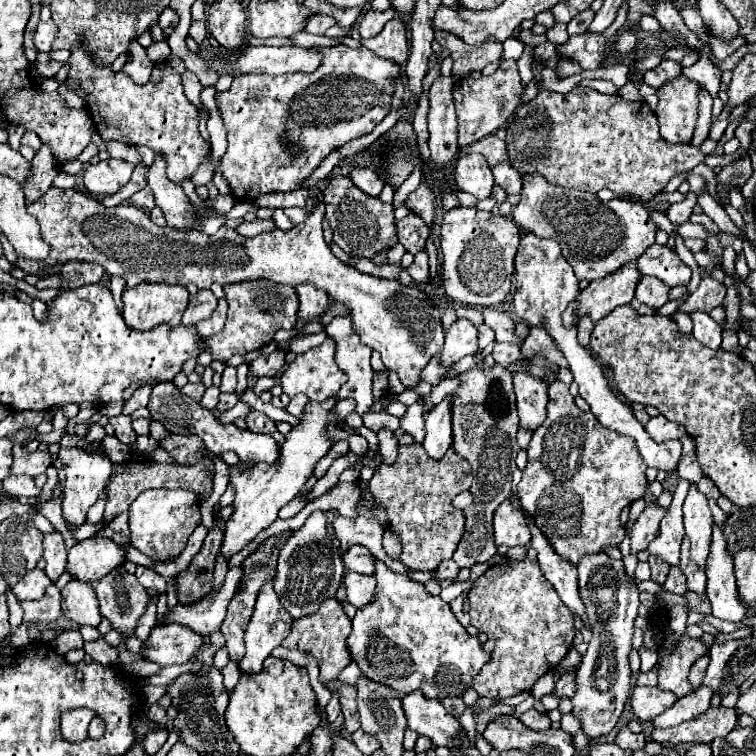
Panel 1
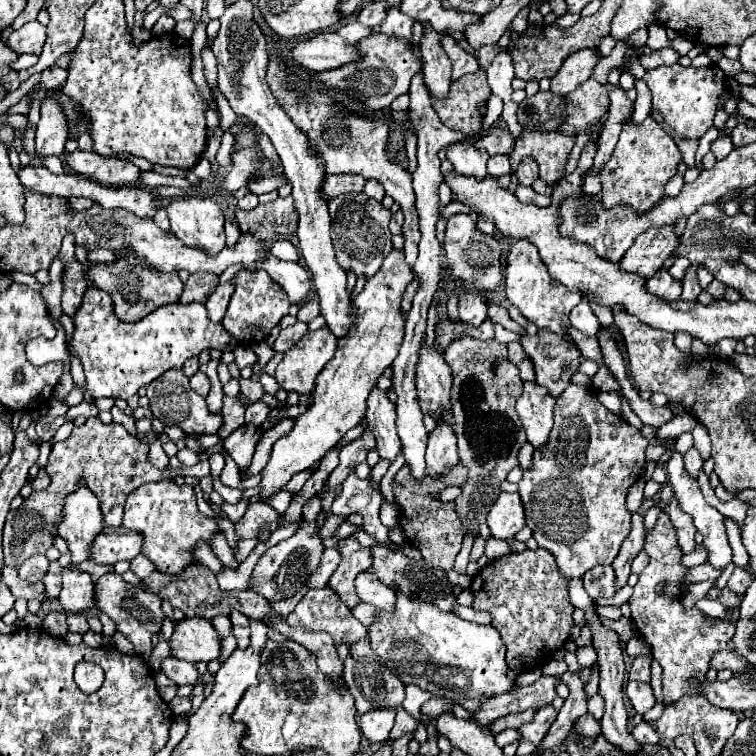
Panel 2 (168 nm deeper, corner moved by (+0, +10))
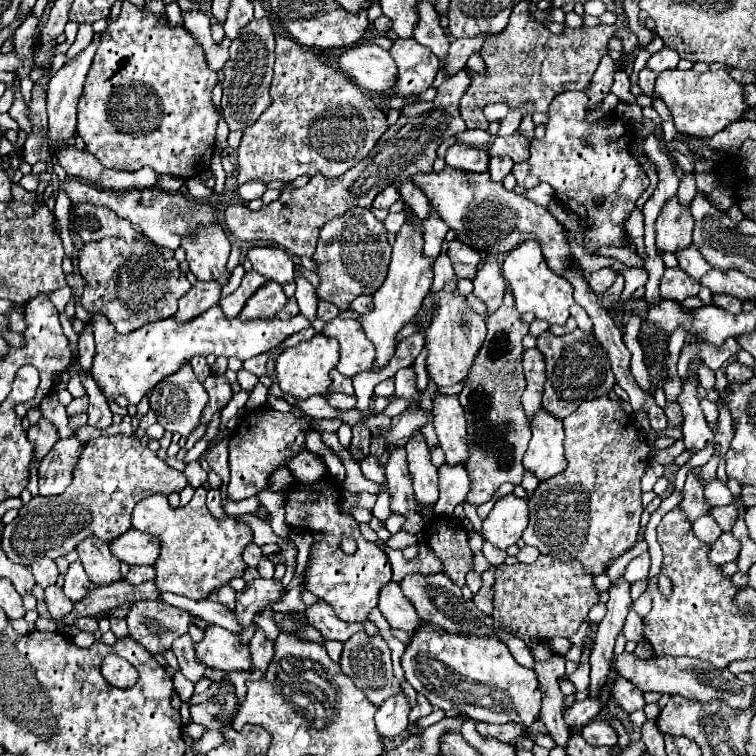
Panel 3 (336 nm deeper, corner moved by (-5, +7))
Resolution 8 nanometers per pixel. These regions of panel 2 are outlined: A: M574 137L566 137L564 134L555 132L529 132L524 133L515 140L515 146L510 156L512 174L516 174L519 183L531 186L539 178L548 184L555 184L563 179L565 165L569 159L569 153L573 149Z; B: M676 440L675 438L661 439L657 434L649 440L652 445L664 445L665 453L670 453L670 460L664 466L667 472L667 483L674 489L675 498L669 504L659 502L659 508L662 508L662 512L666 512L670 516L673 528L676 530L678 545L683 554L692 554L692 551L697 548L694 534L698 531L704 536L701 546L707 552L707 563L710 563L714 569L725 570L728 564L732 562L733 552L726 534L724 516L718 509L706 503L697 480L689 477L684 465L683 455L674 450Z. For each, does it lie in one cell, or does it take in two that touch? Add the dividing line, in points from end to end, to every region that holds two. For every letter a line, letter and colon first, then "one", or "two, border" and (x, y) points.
A: two, border (516, 173), (517, 165), (523, 159), (530, 156), (538, 165), (539, 177)
B: two, border (675, 497), (675, 501), (691, 517), (692, 523), (697, 530)

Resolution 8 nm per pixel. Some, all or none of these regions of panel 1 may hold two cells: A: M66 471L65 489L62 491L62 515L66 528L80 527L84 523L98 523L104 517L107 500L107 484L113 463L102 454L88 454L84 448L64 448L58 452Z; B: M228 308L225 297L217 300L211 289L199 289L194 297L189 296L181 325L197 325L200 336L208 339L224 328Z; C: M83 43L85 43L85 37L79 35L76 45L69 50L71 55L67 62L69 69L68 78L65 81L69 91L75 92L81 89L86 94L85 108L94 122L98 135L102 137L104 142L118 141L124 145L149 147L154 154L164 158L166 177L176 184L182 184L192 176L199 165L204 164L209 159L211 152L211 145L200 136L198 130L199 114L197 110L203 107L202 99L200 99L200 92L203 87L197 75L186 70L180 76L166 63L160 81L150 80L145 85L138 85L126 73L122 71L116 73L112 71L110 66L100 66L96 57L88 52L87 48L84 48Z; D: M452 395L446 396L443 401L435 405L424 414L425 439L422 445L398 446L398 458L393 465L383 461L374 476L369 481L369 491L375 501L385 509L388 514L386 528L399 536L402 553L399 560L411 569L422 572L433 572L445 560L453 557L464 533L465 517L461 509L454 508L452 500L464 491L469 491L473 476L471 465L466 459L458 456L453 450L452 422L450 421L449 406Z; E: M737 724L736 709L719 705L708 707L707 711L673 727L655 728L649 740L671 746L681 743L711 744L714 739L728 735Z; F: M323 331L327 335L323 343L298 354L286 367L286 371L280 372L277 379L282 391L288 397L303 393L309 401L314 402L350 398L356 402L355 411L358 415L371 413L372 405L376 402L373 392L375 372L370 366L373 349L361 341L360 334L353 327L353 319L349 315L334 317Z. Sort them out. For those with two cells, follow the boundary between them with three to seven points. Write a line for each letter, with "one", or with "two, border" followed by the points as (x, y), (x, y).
A: two, border (106, 485), (85, 514), (87, 521)
B: two, border (218, 300), (212, 312), (196, 324)
C: two, border (181, 76), (180, 81), (183, 93), (195, 106), (196, 110)
D: two, border (422, 444), (425, 453), (437, 461), (452, 448)
E: one
F: two, border (327, 338), (330, 337), (335, 342), (334, 360), (346, 379), (337, 390), (335, 397)

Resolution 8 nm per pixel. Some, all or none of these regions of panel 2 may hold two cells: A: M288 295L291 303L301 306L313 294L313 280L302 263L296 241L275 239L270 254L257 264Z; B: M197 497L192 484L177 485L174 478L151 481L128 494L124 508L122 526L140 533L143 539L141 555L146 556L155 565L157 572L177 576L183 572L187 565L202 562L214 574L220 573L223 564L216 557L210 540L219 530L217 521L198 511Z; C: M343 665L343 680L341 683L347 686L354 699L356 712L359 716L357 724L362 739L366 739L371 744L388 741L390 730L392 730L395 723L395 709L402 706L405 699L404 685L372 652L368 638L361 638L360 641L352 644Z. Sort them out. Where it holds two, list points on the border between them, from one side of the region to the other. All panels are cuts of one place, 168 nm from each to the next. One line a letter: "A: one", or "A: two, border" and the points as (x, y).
A: two, border (270, 254), (272, 253), (284, 260), (301, 261)
B: two, border (209, 541), (207, 539), (200, 539), (193, 546), (191, 555), (195, 561)
C: two, border (394, 710), (392, 708), (374, 708), (359, 716)

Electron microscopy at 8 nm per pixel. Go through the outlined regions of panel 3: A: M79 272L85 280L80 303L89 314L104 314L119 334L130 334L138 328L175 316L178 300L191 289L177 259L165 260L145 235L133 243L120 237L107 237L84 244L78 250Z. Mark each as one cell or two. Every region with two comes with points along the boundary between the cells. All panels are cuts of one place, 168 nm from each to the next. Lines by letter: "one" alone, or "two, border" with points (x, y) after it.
A: one

